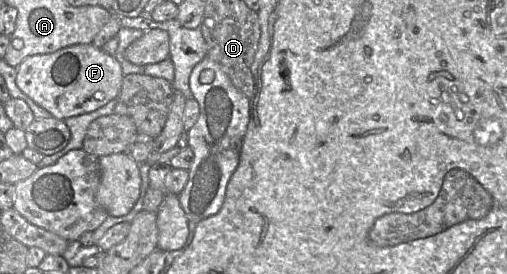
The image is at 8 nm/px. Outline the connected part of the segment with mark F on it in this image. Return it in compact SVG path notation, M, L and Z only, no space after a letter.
M92 43L75 44L49 54L26 57L16 70L19 89L60 120L93 112L115 100L125 76L116 57Z

